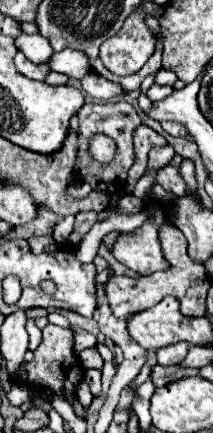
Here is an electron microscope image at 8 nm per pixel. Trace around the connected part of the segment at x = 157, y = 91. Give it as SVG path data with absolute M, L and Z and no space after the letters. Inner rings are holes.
M153 84L153 86L147 90L147 96L149 96L153 102L157 102L157 100L165 100L165 96L169 96L169 92L173 92L171 86L157 86L157 84Z

